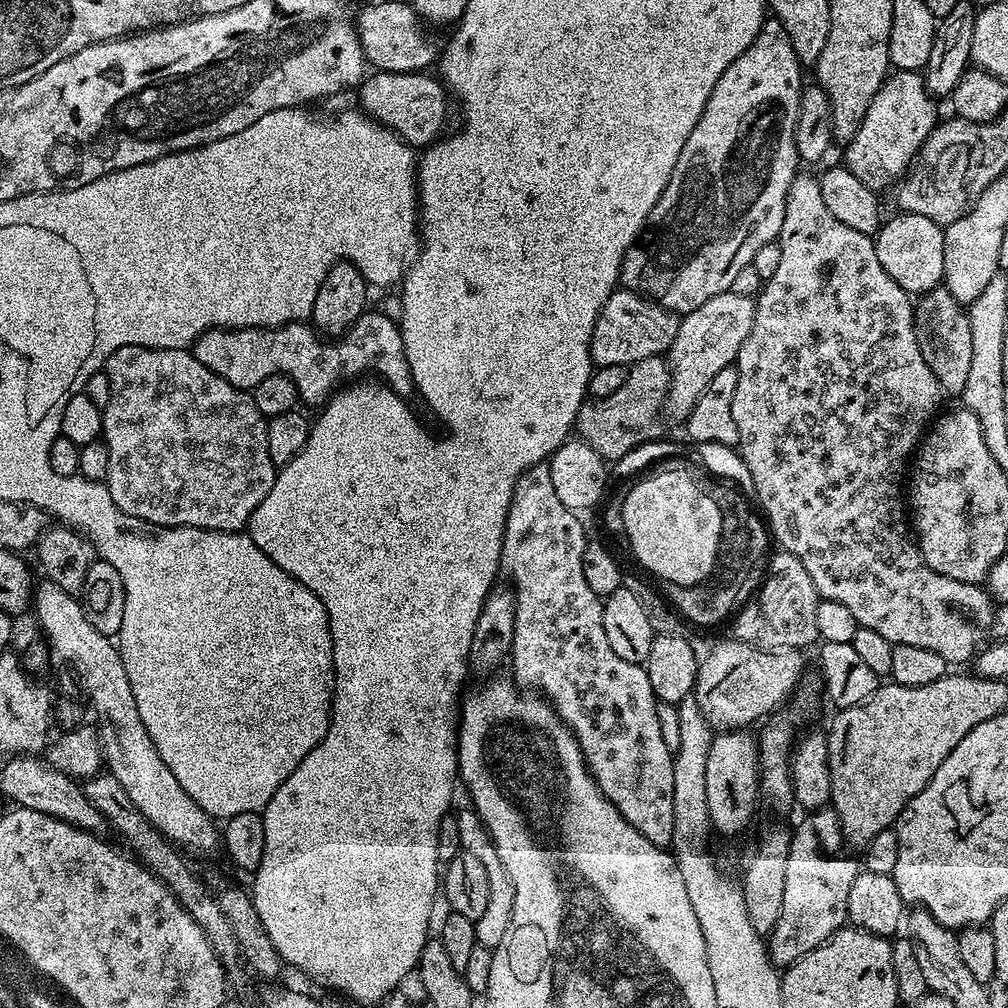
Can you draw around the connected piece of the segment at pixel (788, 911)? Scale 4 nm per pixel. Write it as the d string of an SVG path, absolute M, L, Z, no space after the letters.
M831 807L812 810L796 832L791 833L792 841L788 847L786 858L786 891L782 897L782 918L774 926L774 930L766 938L768 957L777 966L787 966L798 962L810 950L825 944L833 936L837 928L845 927L848 918L848 903L850 902L850 886L854 886L854 878L858 875L858 860L848 856L849 849L844 842L840 829L840 819L836 817Z

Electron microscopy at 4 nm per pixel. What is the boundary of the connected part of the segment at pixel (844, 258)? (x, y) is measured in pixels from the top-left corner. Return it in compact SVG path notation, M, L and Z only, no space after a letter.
M797 174L790 182L778 243L782 250L778 270L774 278L763 281L760 295L755 297L754 326L750 326L750 334L746 334L746 342L742 342L742 350L736 355L734 366L738 370L738 387L734 390L732 407L740 439L738 451L754 480L754 496L756 500L760 499L759 507L766 517L767 527L775 543L777 540L783 551L794 554L794 558L806 566L806 574L810 574L810 582L814 582L814 590L821 600L842 602L842 606L854 614L859 627L875 630L893 645L922 646L925 650L934 650L934 654L942 654L942 658L952 666L964 664L968 659L969 663L989 639L988 632L990 636L993 631L994 601L981 585L963 584L926 566L920 546L910 531L910 516L906 511L906 473L926 429L937 415L936 407L942 401L938 378L934 378L930 366L926 366L926 358L922 358L922 350L918 350L916 327L912 321L913 297L904 292L902 286L886 274L886 270L882 270L873 237L850 230L850 226L838 222L838 218L826 210L826 201L822 198L820 182L815 175Z

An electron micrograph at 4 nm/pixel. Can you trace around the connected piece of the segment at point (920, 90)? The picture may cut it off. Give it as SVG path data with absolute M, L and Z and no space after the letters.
M895 71L879 88L867 107L862 126L848 145L845 145L844 164L856 178L872 191L895 185L916 159L926 138L939 123L937 99L932 97L920 72Z

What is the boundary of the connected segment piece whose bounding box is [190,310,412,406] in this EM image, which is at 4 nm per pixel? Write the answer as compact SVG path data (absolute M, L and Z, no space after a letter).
M364 311L349 332L331 342L321 339L316 329L307 323L293 322L281 324L279 328L233 328L231 330L209 328L196 339L190 351L194 358L198 358L198 362L202 362L202 366L206 366L206 370L218 374L218 378L226 378L226 382L230 382L230 386L235 388L251 390L254 386L258 386L258 382L262 382L262 378L288 376L294 382L300 400L303 403L316 404L315 406L323 405L328 397L345 382L367 377L364 376L367 372L377 372L380 375L377 377L383 383L394 389L400 396L407 397L408 391L412 388L412 368L408 365L405 333L401 325L399 323L396 325L390 317L372 311Z

